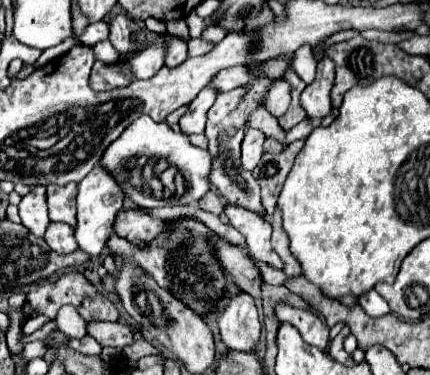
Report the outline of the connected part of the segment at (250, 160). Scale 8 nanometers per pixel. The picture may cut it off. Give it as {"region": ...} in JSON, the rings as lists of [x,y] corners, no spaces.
{"region":[[[248,129],[246,131],[246,137],[242,141],[242,165],[248,171],[252,171],[262,157],[262,153],[264,153],[262,143],[264,143],[264,133],[262,131],[258,131],[258,129]]]}

